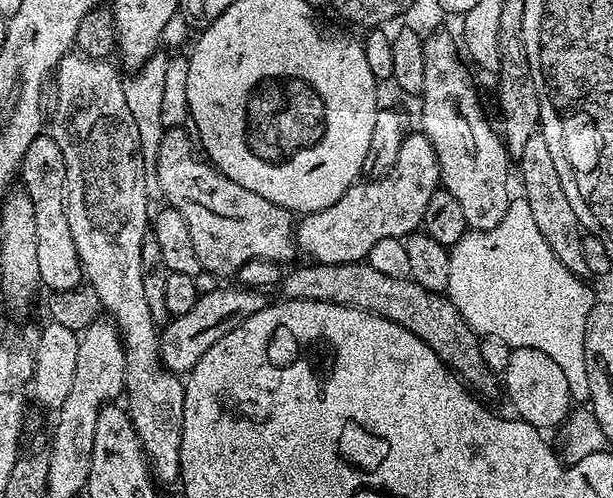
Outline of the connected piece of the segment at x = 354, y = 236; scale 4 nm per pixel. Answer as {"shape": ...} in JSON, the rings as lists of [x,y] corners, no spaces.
{"shape":[[[407,133],[390,173],[369,180],[371,182],[355,182],[347,188],[344,196],[340,196],[340,200],[336,200],[336,204],[315,214],[307,214],[297,223],[296,246],[310,257],[307,259],[323,266],[360,262],[380,240],[405,239],[407,234],[415,233],[422,226],[432,192],[439,190],[442,181],[436,148],[432,148],[425,134]]]}

